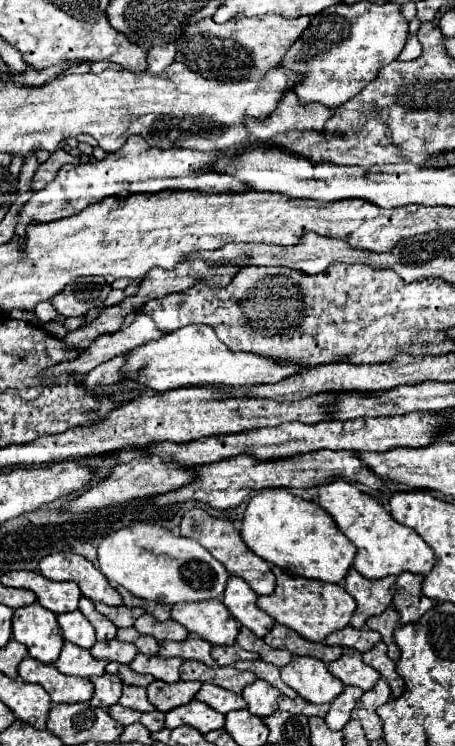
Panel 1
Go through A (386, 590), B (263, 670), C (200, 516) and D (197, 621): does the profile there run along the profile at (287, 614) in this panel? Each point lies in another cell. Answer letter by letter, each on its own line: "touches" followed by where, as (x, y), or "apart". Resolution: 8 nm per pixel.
A: touches (353, 599)
B: apart
C: touches (274, 584)
D: apart

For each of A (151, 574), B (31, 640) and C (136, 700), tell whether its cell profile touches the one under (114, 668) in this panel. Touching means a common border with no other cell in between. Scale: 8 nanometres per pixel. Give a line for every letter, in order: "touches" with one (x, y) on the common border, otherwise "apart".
A: apart
B: apart
C: touches (135, 685)

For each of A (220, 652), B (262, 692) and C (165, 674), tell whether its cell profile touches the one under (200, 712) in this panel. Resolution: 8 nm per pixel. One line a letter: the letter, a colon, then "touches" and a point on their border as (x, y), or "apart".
A: apart
B: apart
C: apart

